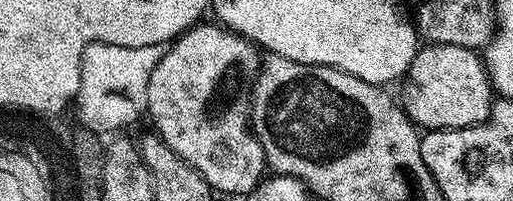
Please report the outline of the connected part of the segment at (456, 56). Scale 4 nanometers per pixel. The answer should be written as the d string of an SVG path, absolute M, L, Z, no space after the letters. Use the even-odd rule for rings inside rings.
M426 43L419 46L400 86L402 110L412 122L426 131L460 129L484 123L490 117L496 98L483 56L475 48L451 43Z

